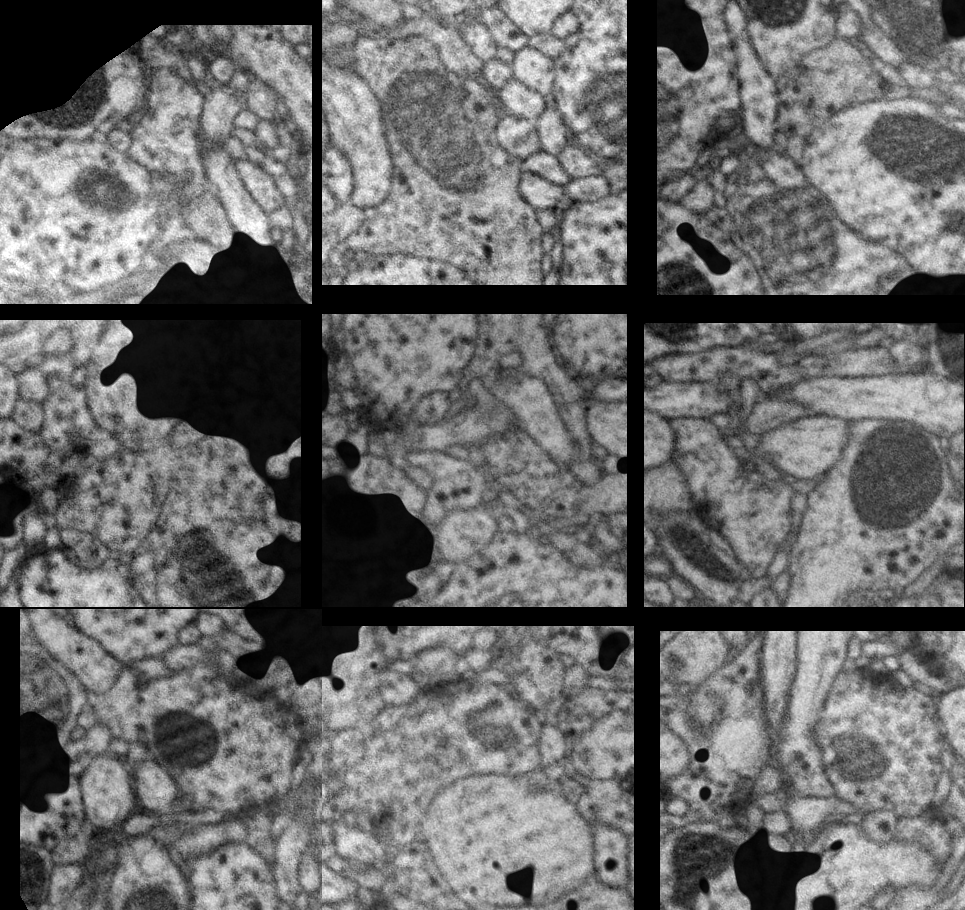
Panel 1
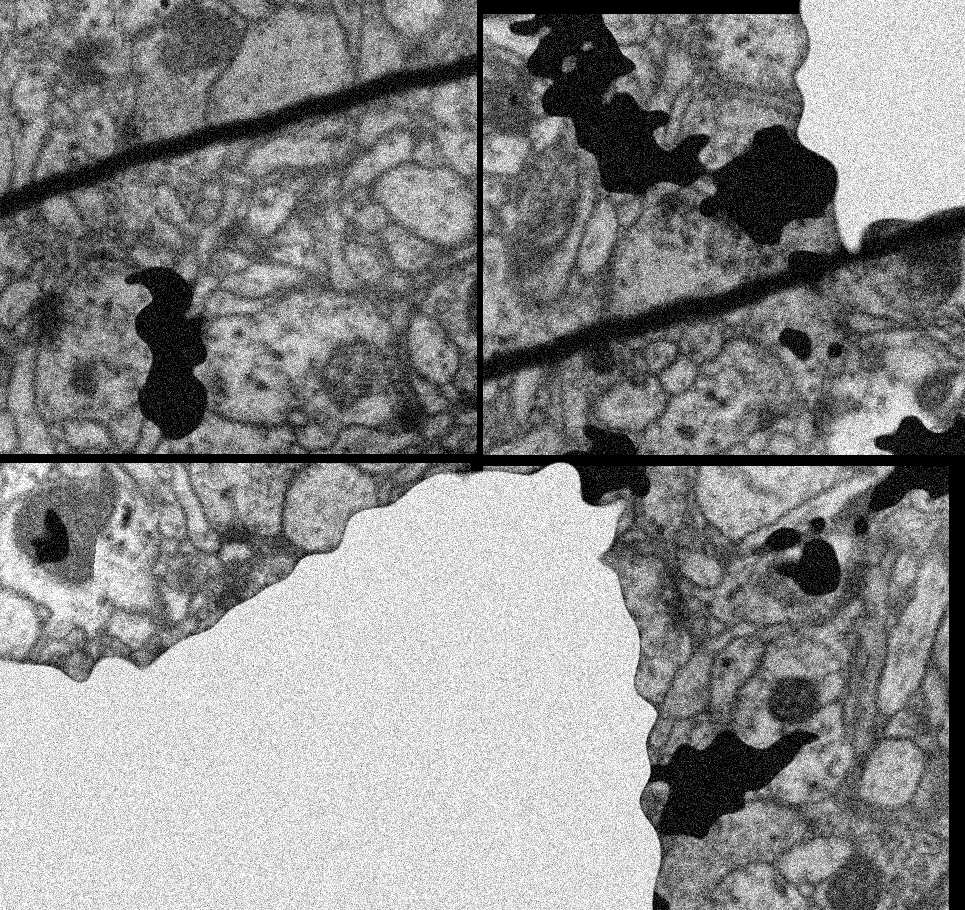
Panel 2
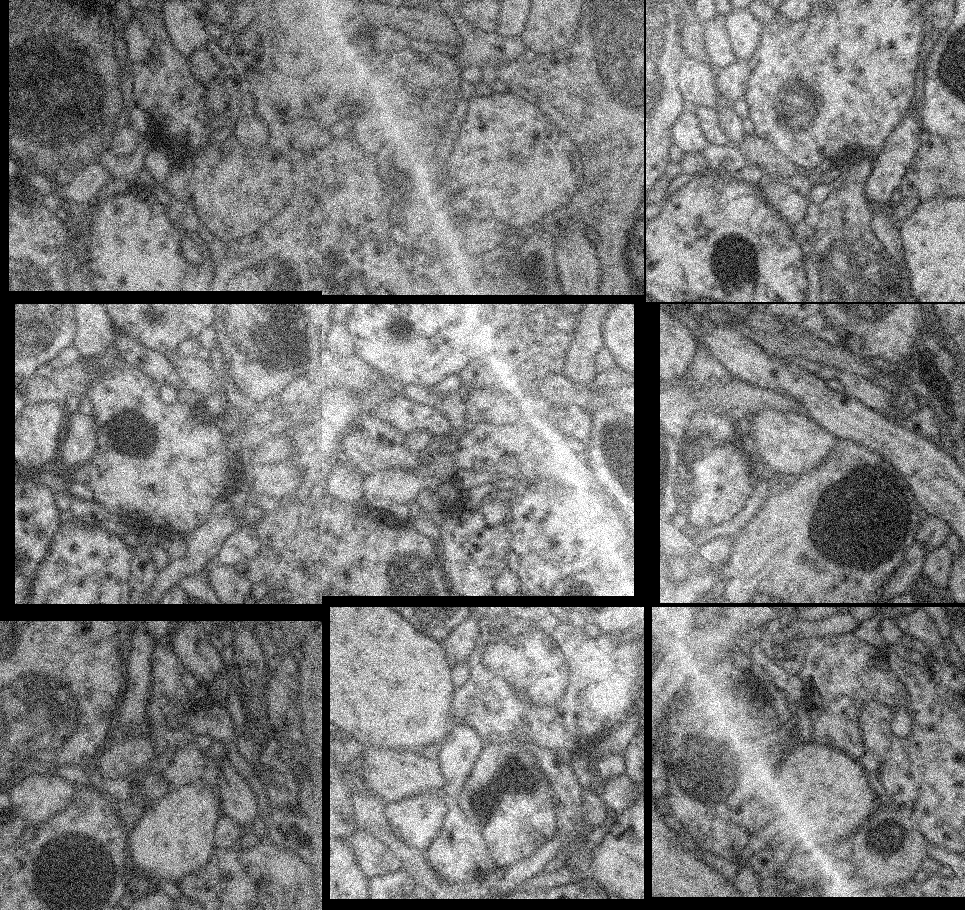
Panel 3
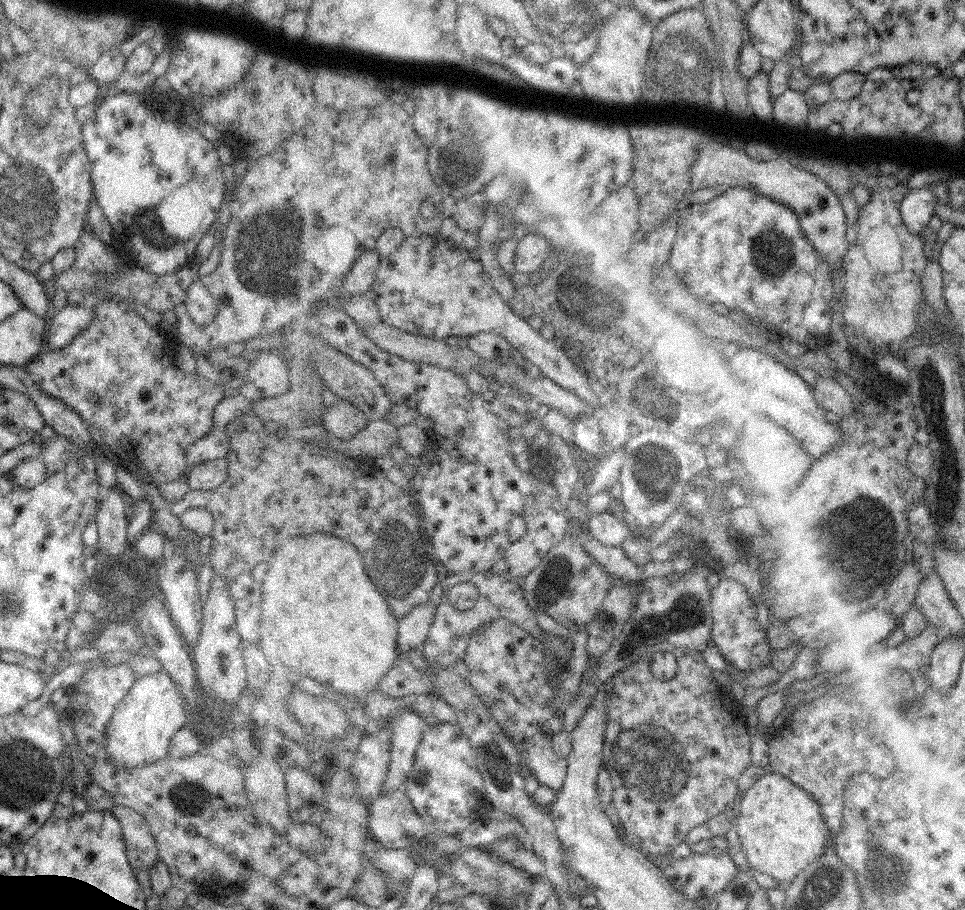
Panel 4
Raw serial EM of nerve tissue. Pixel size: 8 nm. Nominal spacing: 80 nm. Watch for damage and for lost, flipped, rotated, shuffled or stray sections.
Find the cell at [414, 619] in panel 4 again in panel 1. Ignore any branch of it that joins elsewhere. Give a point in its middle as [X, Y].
[553, 741]

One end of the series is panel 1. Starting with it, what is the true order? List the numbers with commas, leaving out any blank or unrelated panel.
1, 3, 2, 4

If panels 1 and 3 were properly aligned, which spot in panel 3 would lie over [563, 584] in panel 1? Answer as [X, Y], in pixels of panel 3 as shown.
[546, 498]

